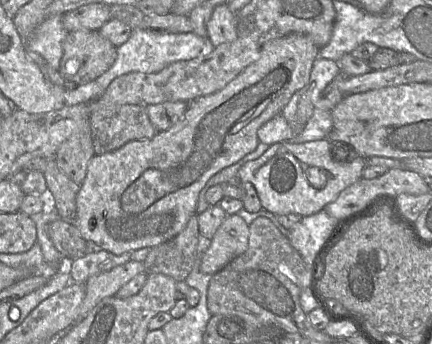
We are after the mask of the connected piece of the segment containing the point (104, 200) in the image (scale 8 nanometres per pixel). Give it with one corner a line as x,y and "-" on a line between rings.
292,33
262,45
258,58
221,90
191,101
184,115
170,128
146,140
130,141
119,149
94,155
76,196
73,224
94,248
120,255
141,248
154,248
176,236
196,213
200,191
220,170
241,161
258,144
258,129
282,113
292,95
310,79
320,48
310,37

